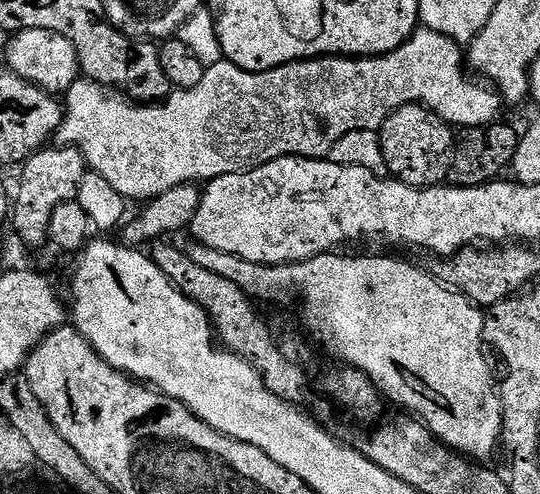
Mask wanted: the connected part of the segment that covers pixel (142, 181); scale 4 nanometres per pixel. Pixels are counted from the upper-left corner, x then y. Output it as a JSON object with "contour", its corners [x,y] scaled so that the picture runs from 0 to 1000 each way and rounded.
{"contour":[[[774,59],[765,65],[765,73],[752,87],[739,91],[739,99],[731,99],[715,111],[561,119],[554,128],[533,128],[522,136],[513,136],[507,144],[452,144],[428,126],[413,123],[396,136],[381,136],[376,164],[369,164],[369,172],[361,172],[361,180],[346,180],[344,184],[322,182],[320,190],[304,209],[280,209],[274,213],[248,209],[244,200],[207,180],[185,176],[181,168],[167,168],[163,160],[150,156],[144,158],[139,172],[131,172],[128,184],[119,186],[117,239],[113,259],[106,265],[102,281],[107,291],[143,300],[152,318],[157,320],[159,340],[183,350],[183,358],[191,358],[191,366],[198,366],[198,374],[206,374],[206,383],[213,383],[213,391],[220,391],[230,403],[235,407],[246,407],[246,403],[274,407],[341,370],[372,374],[385,364],[404,362],[415,354],[463,346],[467,338],[485,338],[491,330],[500,330],[524,318],[544,314],[548,322],[600,322],[609,316],[620,285],[628,285],[628,277],[643,277],[643,269],[657,269],[659,265],[704,267],[706,257],[717,245],[717,237],[724,237],[739,221],[759,213],[793,217],[794,223],[806,225],[809,235],[822,249],[831,251],[833,257],[859,261],[865,257],[898,257],[904,249],[922,247],[930,239],[928,217],[931,219],[931,202],[904,166],[878,156],[865,142],[865,111],[857,101],[856,89],[844,87],[841,79],[820,75],[820,67]]]}

